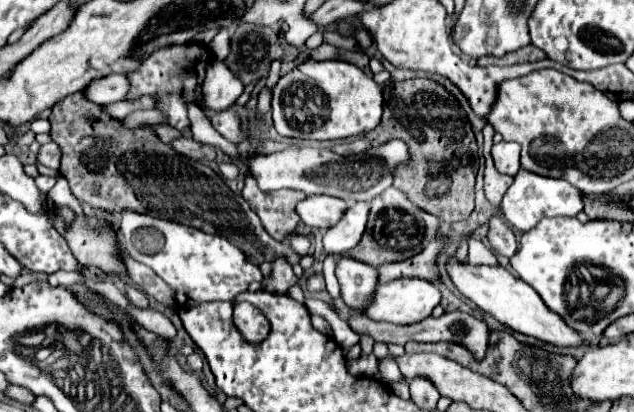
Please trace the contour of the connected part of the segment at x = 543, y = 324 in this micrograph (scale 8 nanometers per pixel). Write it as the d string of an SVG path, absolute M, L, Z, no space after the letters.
M454 258L454 260L446 262L446 272L462 296L472 300L480 310L494 316L500 324L504 324L516 332L552 342L560 348L568 348L568 346L574 348L582 342L582 336L578 336L578 332L570 332L570 328L566 328L566 324L562 324L562 318L554 316L554 312L550 312L546 308L546 304L542 304L542 300L538 300L538 292L534 292L524 280L510 274L504 266L500 266L500 264L474 266L470 262L460 262Z

